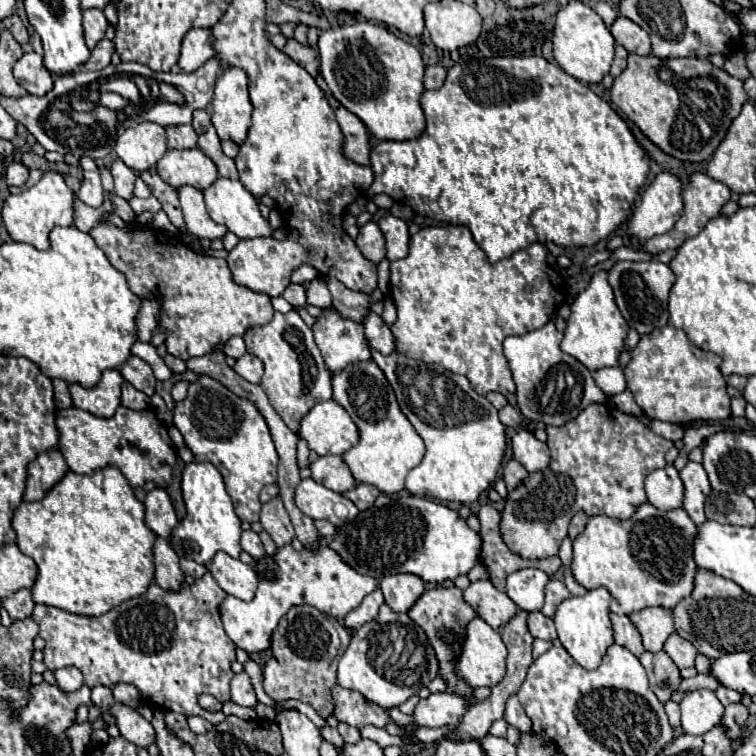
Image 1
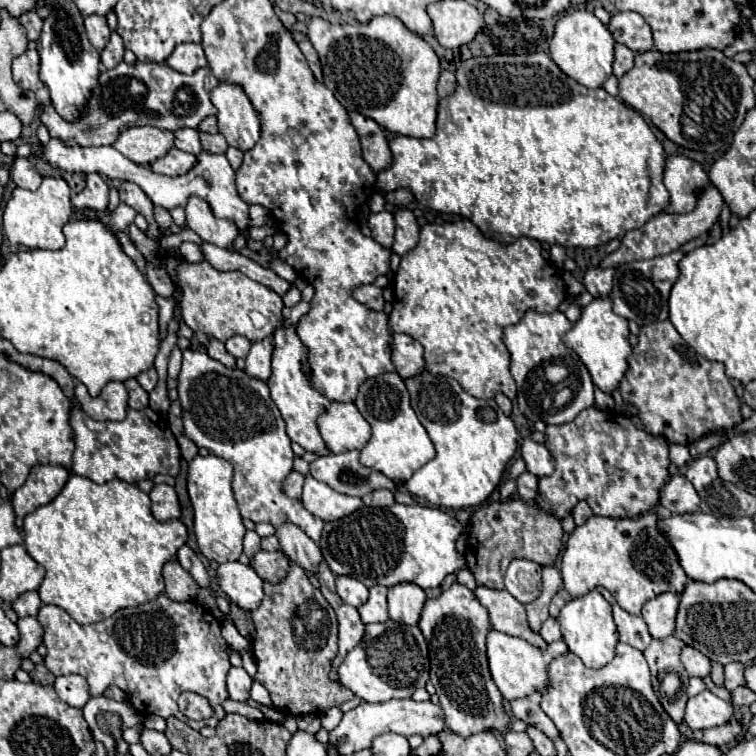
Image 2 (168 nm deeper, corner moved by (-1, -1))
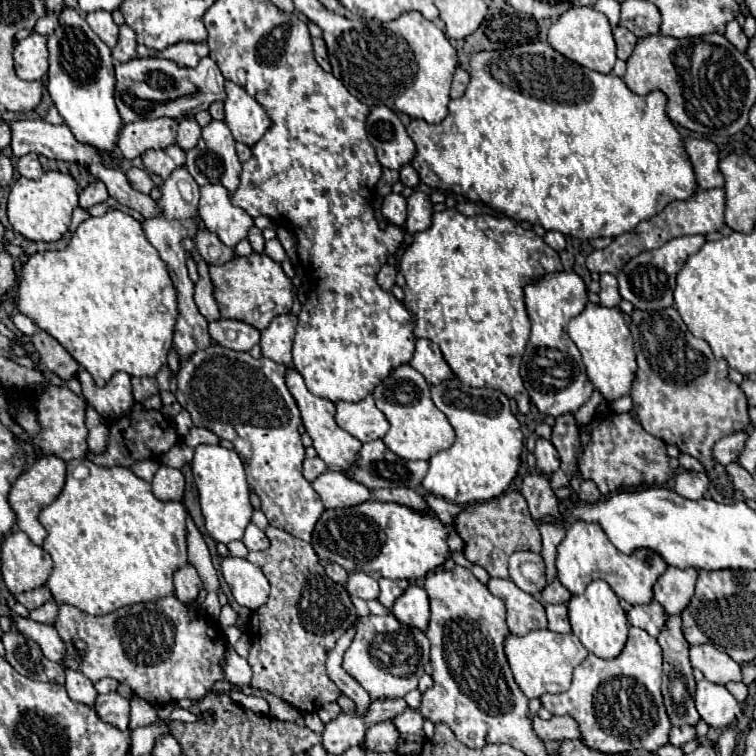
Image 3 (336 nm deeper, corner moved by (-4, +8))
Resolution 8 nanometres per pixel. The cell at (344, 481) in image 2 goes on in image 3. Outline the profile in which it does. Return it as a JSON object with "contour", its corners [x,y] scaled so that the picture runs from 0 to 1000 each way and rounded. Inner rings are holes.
{"contour":[[[493,582],[480,587],[475,598],[475,614],[467,619],[464,630],[485,646],[520,646],[541,643],[552,648],[565,627],[567,614],[562,608],[536,608],[520,601],[507,582]]]}

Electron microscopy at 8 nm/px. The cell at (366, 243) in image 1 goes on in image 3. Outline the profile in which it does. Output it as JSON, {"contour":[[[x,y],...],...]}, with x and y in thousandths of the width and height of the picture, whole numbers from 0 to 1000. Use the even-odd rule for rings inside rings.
{"contour":[[[517,254],[515,259],[507,262],[507,286],[520,294],[522,299],[533,299],[536,296],[536,288],[538,288],[538,262],[530,259],[530,257],[522,257]]]}

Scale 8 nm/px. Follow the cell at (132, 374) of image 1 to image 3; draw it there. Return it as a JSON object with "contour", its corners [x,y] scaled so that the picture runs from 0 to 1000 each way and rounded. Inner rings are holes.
{"contour":[[[221,484],[208,492],[205,503],[210,505],[210,516],[221,516],[221,519],[229,519],[229,521],[234,519],[234,503],[231,503],[231,497],[226,495],[226,489]]]}

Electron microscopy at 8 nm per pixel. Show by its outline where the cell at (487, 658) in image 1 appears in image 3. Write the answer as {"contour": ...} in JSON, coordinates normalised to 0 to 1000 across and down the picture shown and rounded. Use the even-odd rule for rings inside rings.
{"contour":[[[702,833],[694,841],[671,841],[668,865],[679,886],[681,902],[700,926],[718,918],[747,915],[755,907],[758,886],[776,870],[776,860],[766,847],[761,847],[758,839],[737,839],[729,833]]]}

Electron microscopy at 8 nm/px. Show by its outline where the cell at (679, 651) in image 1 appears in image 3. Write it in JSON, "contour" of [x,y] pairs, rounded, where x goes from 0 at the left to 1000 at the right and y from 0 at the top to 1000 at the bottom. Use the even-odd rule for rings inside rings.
{"contour":[[[940,852],[914,854],[914,878],[917,884],[925,884],[933,892],[933,897],[943,905],[980,899],[980,881]]]}

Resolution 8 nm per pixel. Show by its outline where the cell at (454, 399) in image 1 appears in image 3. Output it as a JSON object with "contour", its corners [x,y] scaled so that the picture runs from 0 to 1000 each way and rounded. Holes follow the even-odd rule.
{"contour":[[[604,500],[570,511],[570,524],[602,566],[604,582],[597,593],[578,598],[567,608],[560,646],[578,659],[604,667],[644,664],[663,656],[684,630],[692,595],[692,571],[676,548],[673,526],[660,516],[612,511]]]}

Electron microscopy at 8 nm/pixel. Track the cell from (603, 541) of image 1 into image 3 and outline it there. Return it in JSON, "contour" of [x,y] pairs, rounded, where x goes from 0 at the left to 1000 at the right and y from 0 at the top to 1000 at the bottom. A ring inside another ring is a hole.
{"contour":[[[758,690],[742,720],[737,722],[737,765],[739,770],[755,783],[769,786],[782,767],[800,767],[811,783],[829,794],[832,799],[858,799],[864,791],[864,772],[869,765],[882,754],[880,741],[864,730],[864,728],[843,728],[840,733],[824,733],[819,730],[803,712],[803,706],[790,693],[776,690]]]}

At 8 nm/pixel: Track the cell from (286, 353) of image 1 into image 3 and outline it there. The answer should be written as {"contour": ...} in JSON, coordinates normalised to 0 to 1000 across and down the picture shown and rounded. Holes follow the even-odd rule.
{"contour":[[[385,487],[382,495],[380,495],[380,511],[382,511],[388,526],[390,526],[393,534],[396,534],[403,569],[406,569],[406,574],[414,579],[414,593],[419,595],[419,603],[435,616],[435,622],[443,622],[443,624],[451,624],[451,627],[462,630],[464,619],[472,616],[475,595],[478,595],[480,587],[478,587],[472,579],[467,579],[464,574],[459,574],[456,569],[451,569],[451,566],[446,563],[446,558],[443,558],[443,534],[435,532],[435,529],[430,529],[430,526],[414,524],[414,521],[406,516],[406,511],[403,511],[398,495],[396,495],[390,487]]]}

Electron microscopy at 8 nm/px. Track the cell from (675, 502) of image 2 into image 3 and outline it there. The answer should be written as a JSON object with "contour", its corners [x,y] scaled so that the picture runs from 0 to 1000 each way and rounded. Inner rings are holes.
{"contour":[[[901,622],[893,630],[893,651],[911,661],[930,659],[935,653],[935,643],[938,643],[938,632],[933,624]]]}

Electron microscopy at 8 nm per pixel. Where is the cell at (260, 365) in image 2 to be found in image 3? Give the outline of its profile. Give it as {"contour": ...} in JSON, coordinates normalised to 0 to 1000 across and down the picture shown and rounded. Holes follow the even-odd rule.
{"contour":[[[380,413],[366,421],[345,439],[345,463],[348,471],[369,479],[369,481],[385,481],[385,455],[390,444],[390,429],[393,418]]]}

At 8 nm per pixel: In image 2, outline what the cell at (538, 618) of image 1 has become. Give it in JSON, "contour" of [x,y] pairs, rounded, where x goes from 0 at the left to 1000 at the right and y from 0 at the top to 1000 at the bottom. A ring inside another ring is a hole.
{"contour":[[[725,816],[720,824],[717,824],[717,832],[714,832],[714,840],[722,851],[733,851],[738,845],[743,845],[743,837],[741,837],[741,827],[735,819]]]}

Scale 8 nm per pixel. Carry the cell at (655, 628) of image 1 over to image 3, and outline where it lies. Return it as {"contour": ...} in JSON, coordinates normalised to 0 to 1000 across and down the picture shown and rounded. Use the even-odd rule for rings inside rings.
{"contour":[[[885,749],[882,757],[866,770],[866,778],[864,778],[866,794],[880,804],[885,815],[901,812],[901,807],[911,799],[917,788],[919,767],[922,767],[919,751],[901,754],[901,751]]]}

